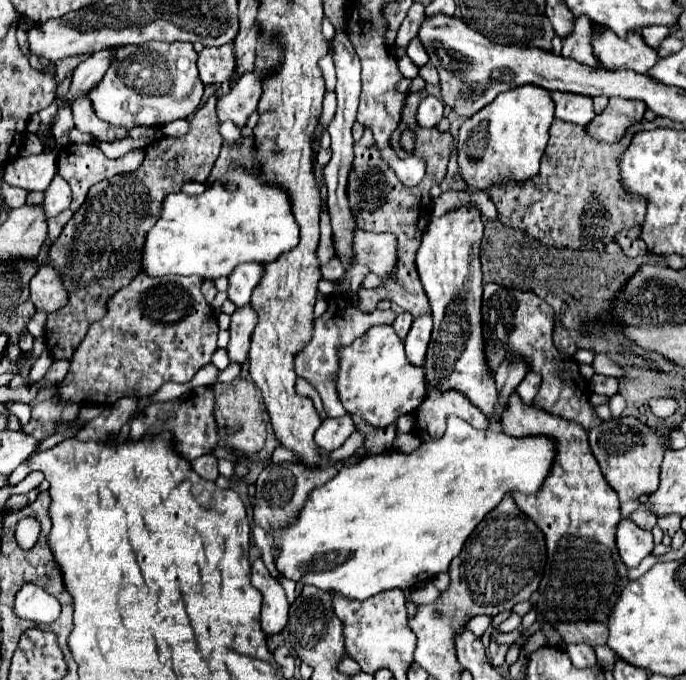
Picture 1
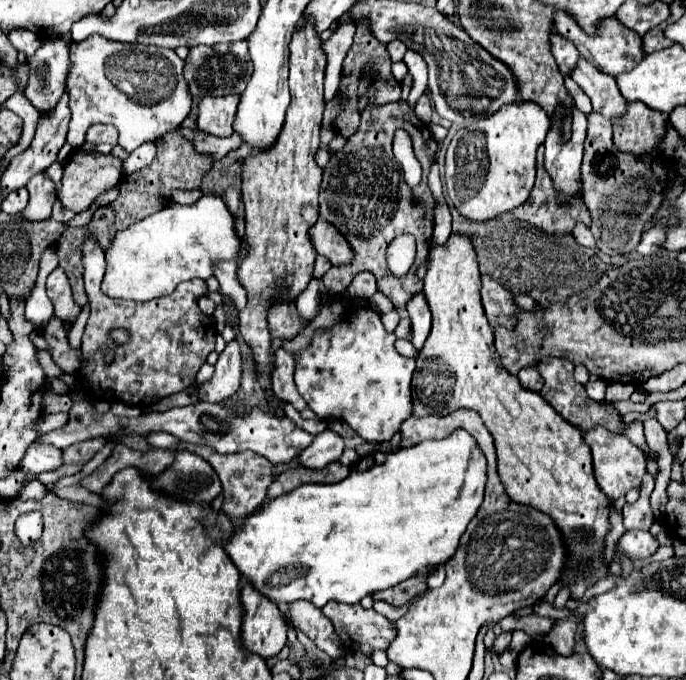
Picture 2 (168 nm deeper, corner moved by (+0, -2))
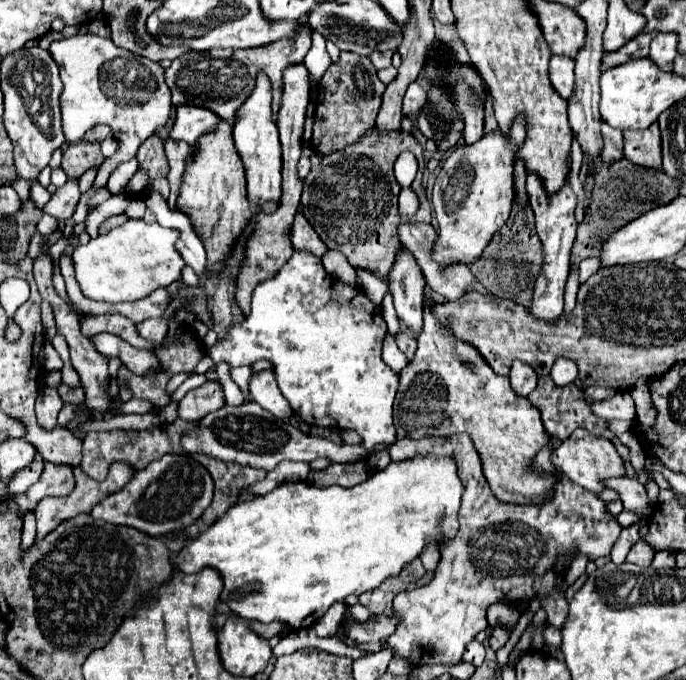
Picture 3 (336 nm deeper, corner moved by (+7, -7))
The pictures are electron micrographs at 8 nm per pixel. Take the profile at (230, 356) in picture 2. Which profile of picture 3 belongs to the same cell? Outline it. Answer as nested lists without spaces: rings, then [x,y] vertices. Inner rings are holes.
[[[206,381],[202,387],[196,387],[186,393],[180,401],[180,419],[184,421],[200,421],[204,415],[224,407],[226,397],[224,389],[218,381]]]

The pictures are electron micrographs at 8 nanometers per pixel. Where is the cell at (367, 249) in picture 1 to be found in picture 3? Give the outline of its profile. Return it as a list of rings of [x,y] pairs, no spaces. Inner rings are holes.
[[[302,213],[296,215],[294,225],[292,225],[292,245],[296,251],[308,251],[312,255],[316,255],[318,259],[322,259],[322,255],[328,251],[322,243],[322,239],[316,235],[316,231],[312,229],[312,225],[304,219]]]

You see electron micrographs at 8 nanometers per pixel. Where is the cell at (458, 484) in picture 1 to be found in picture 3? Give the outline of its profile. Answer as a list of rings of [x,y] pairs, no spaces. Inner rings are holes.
[[[420,455],[416,459],[406,459],[406,461],[392,461],[386,469],[376,471],[368,481],[354,485],[354,487],[340,487],[340,485],[332,485],[326,489],[318,489],[312,485],[306,485],[304,481],[300,483],[284,483],[280,487],[276,487],[272,493],[262,495],[262,497],[254,497],[250,501],[244,503],[236,503],[228,509],[226,515],[222,515],[208,531],[200,533],[196,539],[192,539],[178,555],[176,555],[176,567],[184,573],[198,573],[202,567],[210,565],[214,569],[220,571],[222,579],[224,579],[224,589],[220,595],[220,601],[226,603],[230,607],[232,613],[244,617],[244,619],[254,619],[254,621],[286,621],[296,629],[302,627],[312,627],[316,625],[324,613],[338,601],[346,601],[348,595],[362,595],[366,591],[376,589],[388,575],[398,575],[408,563],[412,563],[412,559],[418,559],[422,555],[422,551],[428,545],[436,545],[440,547],[444,539],[452,539],[458,533],[458,509],[460,509],[460,499],[464,493],[464,485],[458,477],[458,467],[456,463],[452,463],[452,459],[448,457],[438,457],[438,455]]]

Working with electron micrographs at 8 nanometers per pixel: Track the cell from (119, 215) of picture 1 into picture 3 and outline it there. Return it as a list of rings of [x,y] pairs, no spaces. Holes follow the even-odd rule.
[[[158,135],[148,137],[148,141],[140,145],[136,159],[140,163],[140,169],[146,171],[148,175],[148,185],[152,185],[156,177],[166,177],[170,171],[170,165],[164,153],[164,141]]]

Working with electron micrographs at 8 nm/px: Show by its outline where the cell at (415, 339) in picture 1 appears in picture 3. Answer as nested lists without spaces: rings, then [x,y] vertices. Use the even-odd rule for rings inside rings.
[[[400,253],[390,271],[390,291],[394,295],[396,315],[416,335],[422,331],[422,305],[426,281],[410,253]]]

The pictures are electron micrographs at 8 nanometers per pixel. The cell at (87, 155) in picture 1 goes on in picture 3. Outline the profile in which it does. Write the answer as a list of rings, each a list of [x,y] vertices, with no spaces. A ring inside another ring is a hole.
[[[68,179],[60,189],[56,189],[52,199],[44,207],[44,213],[56,217],[58,221],[66,221],[74,215],[74,209],[76,209],[78,201],[80,201],[78,179]]]

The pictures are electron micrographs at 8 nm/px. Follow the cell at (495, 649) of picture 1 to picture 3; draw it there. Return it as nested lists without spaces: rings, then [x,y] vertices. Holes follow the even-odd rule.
[[[500,627],[492,629],[492,635],[490,635],[490,647],[492,647],[494,651],[498,651],[498,649],[508,641],[508,637],[510,637],[510,633],[504,631],[504,629],[500,629]]]

